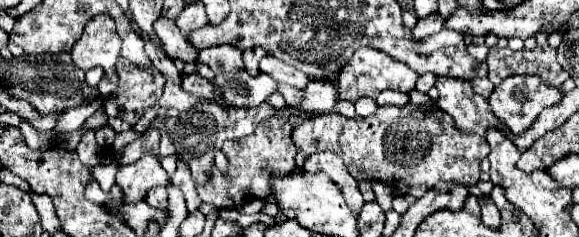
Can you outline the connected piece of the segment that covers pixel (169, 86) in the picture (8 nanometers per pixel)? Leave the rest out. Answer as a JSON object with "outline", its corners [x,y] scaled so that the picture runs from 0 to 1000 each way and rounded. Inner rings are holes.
{"outline":[[[244,139],[244,156],[250,165],[250,207],[254,207],[254,232],[264,249],[264,266],[271,266],[271,291],[278,291],[278,316],[285,325],[285,376],[282,376],[282,401],[275,418],[278,451],[330,451],[344,426],[354,426],[354,418],[340,418],[326,392],[316,384],[313,367],[313,308],[302,291],[299,257],[288,249],[285,232],[278,232],[254,165],[250,139]]]}

